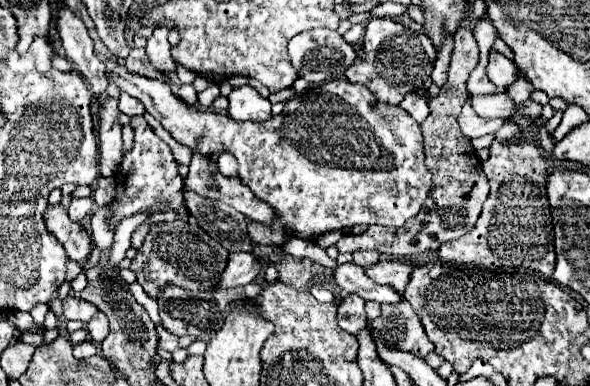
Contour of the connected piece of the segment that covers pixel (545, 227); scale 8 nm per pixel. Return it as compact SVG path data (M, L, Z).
M505 120L505 126L495 134L489 158L481 164L491 192L483 204L481 216L471 232L437 248L435 256L445 264L473 264L479 268L501 268L501 266L523 266L537 274L551 278L555 268L553 248L553 222L549 202L545 196L545 158L539 148L531 142L519 142L513 146L501 146L499 140L511 138L519 132L513 120Z

